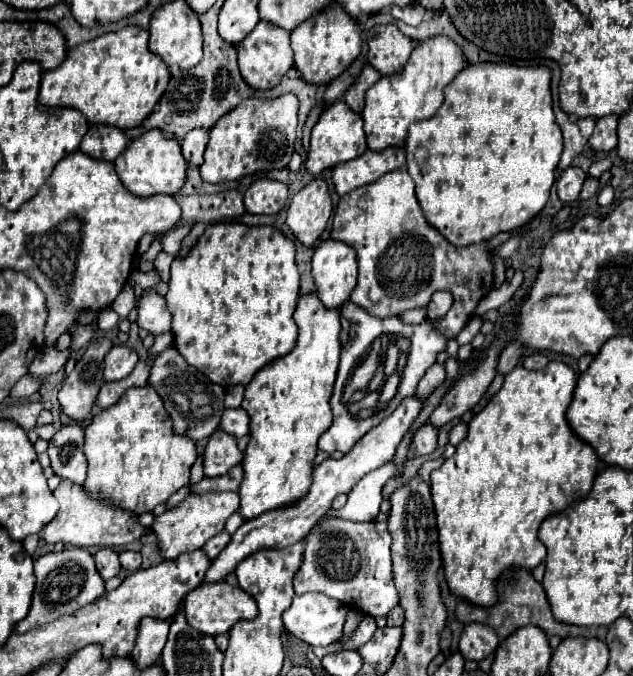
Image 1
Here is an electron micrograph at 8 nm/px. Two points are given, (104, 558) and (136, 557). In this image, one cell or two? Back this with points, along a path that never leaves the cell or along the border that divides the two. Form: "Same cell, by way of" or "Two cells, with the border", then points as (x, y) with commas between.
Two cells, with the border (118, 550), (119, 559), (122, 565), (122, 572)

